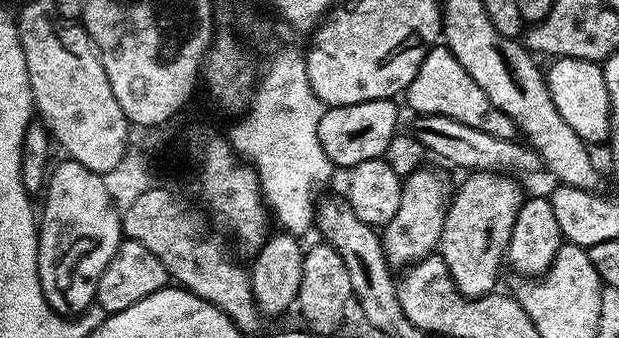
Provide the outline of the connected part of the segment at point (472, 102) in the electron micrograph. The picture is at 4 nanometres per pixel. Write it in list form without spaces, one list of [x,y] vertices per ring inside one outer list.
[[[444,45],[433,47],[427,57],[423,57],[423,65],[419,65],[411,85],[403,92],[403,99],[409,102],[410,109],[417,115],[451,117],[451,121],[463,121],[463,125],[471,125],[471,129],[483,129],[483,133],[491,133],[491,137],[511,139],[518,134],[511,117],[491,105],[487,93],[475,85],[475,77],[455,61]]]

